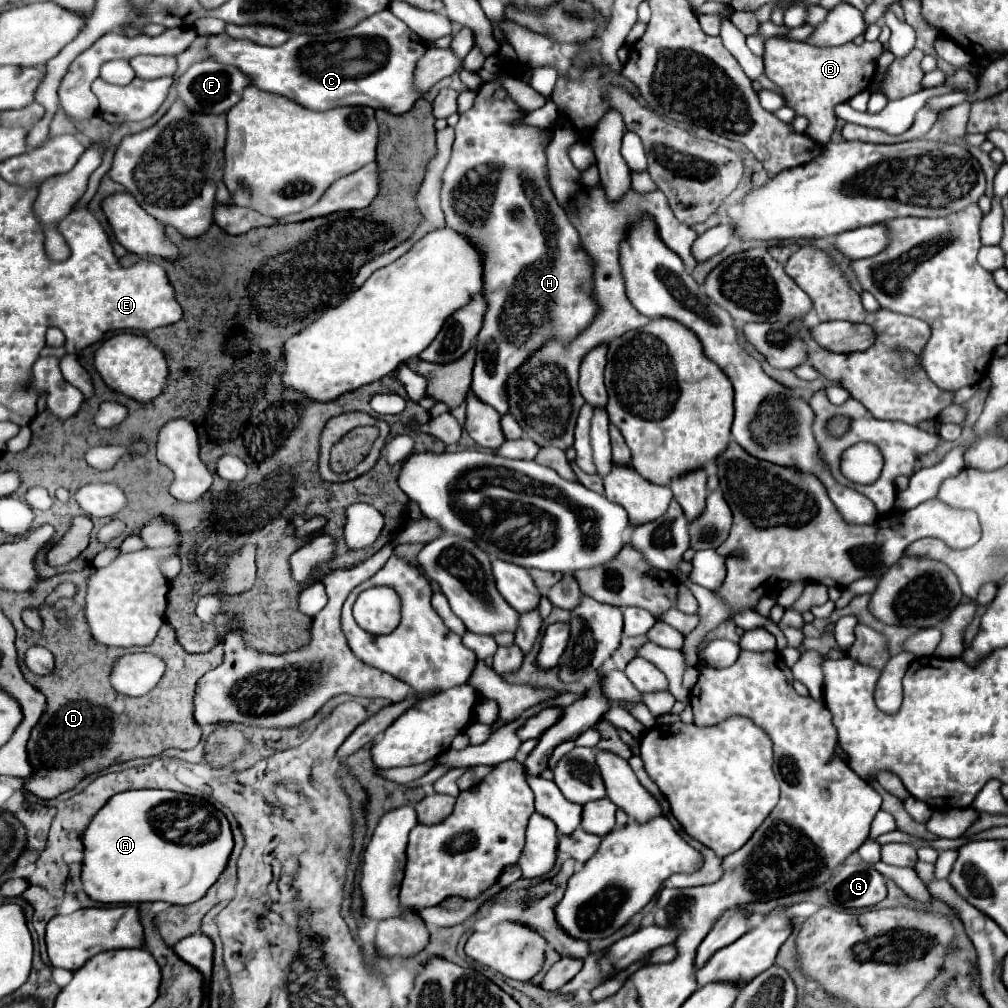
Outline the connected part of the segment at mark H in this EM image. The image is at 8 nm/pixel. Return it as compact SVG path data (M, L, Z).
M486 82L478 90L474 106L460 114L454 130L456 140L452 146L452 156L442 172L442 212L446 216L446 226L462 234L478 248L484 268L484 284L480 294L486 298L486 314L476 336L472 390L482 402L494 406L500 414L506 414L508 398L504 380L510 370L520 366L532 350L538 350L552 336L558 336L562 342L570 342L596 316L598 308L590 298L592 262L582 250L578 232L568 222L564 208L556 202L544 176L548 130L522 124L518 104L512 102L498 82Z

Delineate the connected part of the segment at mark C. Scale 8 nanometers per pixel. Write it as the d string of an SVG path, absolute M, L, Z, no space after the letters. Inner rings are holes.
M390 10L376 12L370 18L362 20L358 26L338 32L338 34L318 34L318 36L292 34L288 42L276 48L266 48L250 40L236 40L224 32L216 36L208 36L206 50L212 60L222 62L226 66L236 66L242 74L250 78L250 84L256 86L258 90L280 94L310 110L322 112L322 110L332 110L340 106L370 106L374 110L382 108L390 114L404 114L420 98L412 90L412 74L414 74L414 66L418 58L426 52L422 38L414 34Z

